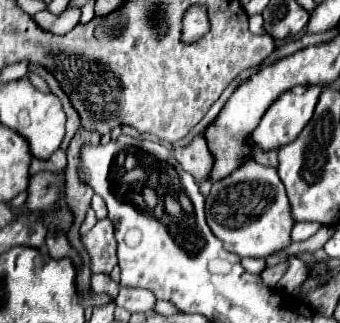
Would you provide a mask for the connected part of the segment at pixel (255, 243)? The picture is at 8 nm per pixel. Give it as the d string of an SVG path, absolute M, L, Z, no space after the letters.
M256 160L242 164L226 178L212 184L206 196L206 222L214 236L222 240L228 252L240 254L240 258L266 258L258 254L272 254L284 250L290 244L290 232L294 222L290 220L290 204L286 190L282 188L276 168L266 168Z

